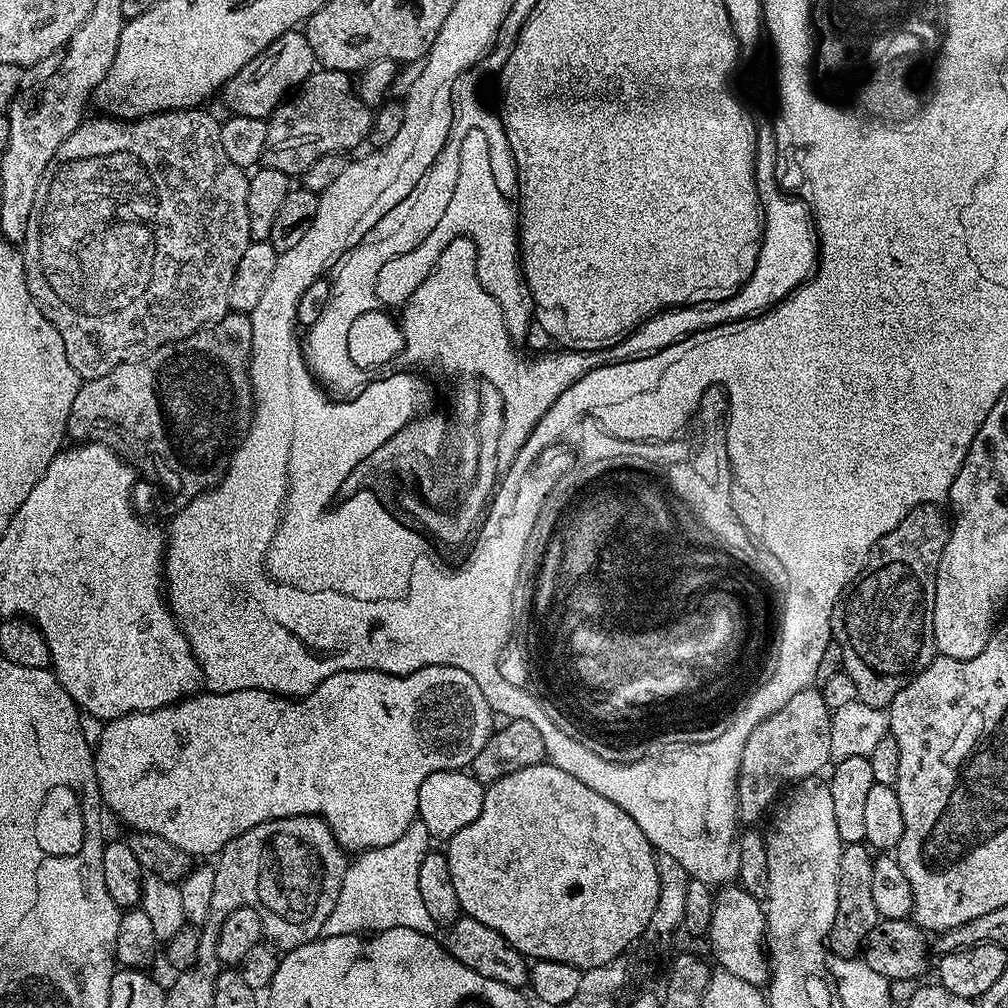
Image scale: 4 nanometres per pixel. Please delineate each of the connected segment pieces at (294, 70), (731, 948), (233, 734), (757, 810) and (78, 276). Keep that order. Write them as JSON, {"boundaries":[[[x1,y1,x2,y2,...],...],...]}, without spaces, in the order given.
{"boundaries":[[[300,30,287,32,270,42,270,46,266,46,258,58,246,62,246,66,242,66,234,78,224,83,223,103,228,104,230,112,237,116,265,119,271,116,279,104,284,103,289,94,295,93,316,67,316,55,314,50,310,50,307,35]],[[724,886,715,893,706,943,712,947,711,959,716,959,720,963,717,965,723,971,738,974,742,982,750,982,757,986,767,985,770,969,764,943,765,931,764,904,755,900,745,888]],[[426,666,414,670,405,676,391,676,389,672,374,672,367,668,362,670,350,670,349,672,339,672,338,674,330,674,330,678,326,678,326,682,322,682,314,689,309,696,292,699,281,698,273,693,262,690,261,688,247,688,246,690,234,690,230,694,222,694,221,692,213,692,211,694,193,694,183,700,178,700,174,704,168,704,165,708,159,708,153,712,132,712,128,716,123,716,117,720,109,720,103,725,104,728,100,732,100,741,94,744,95,766,97,772,97,786,100,787,100,794,103,800,103,807,113,812,118,819,124,824,129,824,129,829,145,832,146,834,158,834,158,838,166,838,166,842,170,842,174,846,178,846,178,850,186,850,186,854,190,854,194,858,212,858,215,857,226,846,226,842,230,842,238,834,242,834,246,830,250,830,254,826,258,826,267,820,277,820,278,818,286,818,287,816,319,816,321,820,325,820,328,828,334,834,334,838,340,843,341,848,352,854,359,854,370,848,378,846,390,846,390,842,395,842,397,838,402,838,402,834,406,834,406,830,411,826,412,821,417,819,417,804,419,802,419,791,422,787,422,782,430,774,435,774,438,771,454,771,456,769,464,770,469,767,474,758,474,754,478,754,478,750,482,750,482,746,486,746,486,742,491,738,494,731,494,713,492,707,486,702,486,698,482,695,482,690,478,690,478,682,474,682,474,678,470,678,470,674,466,674,466,670,455,668,454,666]],[[813,686,798,690,798,694,794,694,794,698,790,698,790,702,786,702,786,706,782,706,782,710,770,714,770,718,763,720,752,731,750,738,746,738,746,750,742,750,742,766,736,779,736,814,741,825,755,825,752,823,764,811,767,813,773,807,774,801,785,789,799,784,802,780,811,780,820,774,824,767,824,771,829,767,832,760,830,754,831,720,832,712,826,706,819,687]],[[179,108,173,112,156,112,152,116,142,116,139,120,85,119,74,130,74,134,70,134,70,138,66,138,66,142,62,142,62,146,58,146,54,158,50,158,50,166,46,166,46,170,42,174,38,194,34,194,34,210,30,210,30,218,26,226,26,238,22,242,26,286,30,290,34,302,42,310,44,317,54,326,54,330,58,330,58,334,62,338,62,346,66,346,66,358,70,362,70,366,74,366,74,370,79,374,81,381,102,378,102,374,110,374,110,370,114,370,114,366,124,364,128,360,141,359,150,355,154,350,158,350,163,344,173,344,175,340,186,338,190,334,218,322,222,317,227,316,230,311,230,285,234,282,234,270,238,270,238,262,242,262,242,254,246,254,246,246,253,243,250,234,250,210,246,210,248,176,245,169,234,166,234,162,230,162,230,158,226,158,226,150,222,150,222,138,220,137,221,123,215,120,211,111,204,111,200,108]]]}

